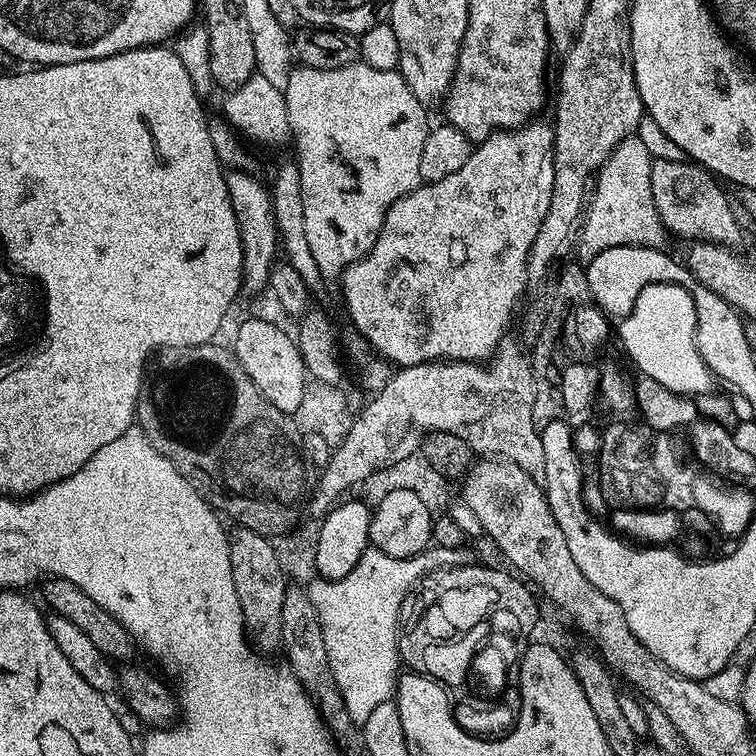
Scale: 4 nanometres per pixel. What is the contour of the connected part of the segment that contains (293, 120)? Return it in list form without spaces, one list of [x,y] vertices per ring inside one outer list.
[[[363,62],[347,64],[338,70],[318,70],[317,68],[293,67],[290,78],[283,89],[286,110],[289,112],[291,128],[291,143],[296,143],[295,155],[300,165],[302,178],[302,219],[306,221],[306,242],[310,242],[310,251],[314,254],[314,262],[318,262],[318,270],[325,278],[339,277],[352,263],[360,260],[374,246],[378,234],[382,230],[382,222],[390,210],[390,206],[398,198],[410,194],[419,188],[422,181],[420,167],[422,166],[422,146],[426,146],[426,138],[430,131],[425,105],[414,98],[410,86],[400,77],[399,71],[374,70],[374,66],[366,66]]]

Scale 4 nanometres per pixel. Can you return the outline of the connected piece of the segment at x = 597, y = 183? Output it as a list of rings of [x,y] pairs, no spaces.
[[[635,134],[627,136],[606,158],[594,180],[594,187],[590,192],[590,199],[586,204],[586,211],[582,217],[582,227],[578,232],[578,252],[580,248],[581,261],[593,260],[602,250],[610,250],[614,246],[642,246],[643,248],[663,249],[666,229],[660,220],[658,210],[654,206],[654,190],[650,190],[650,170],[653,158],[650,150],[642,143],[642,138]]]

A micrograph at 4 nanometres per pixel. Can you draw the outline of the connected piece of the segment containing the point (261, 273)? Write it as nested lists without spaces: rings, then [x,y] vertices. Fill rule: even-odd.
[[[232,170],[226,175],[226,190],[234,206],[234,218],[238,218],[238,230],[242,238],[242,266],[244,267],[243,291],[260,292],[268,288],[272,266],[278,258],[278,231],[272,209],[269,189],[248,170]]]

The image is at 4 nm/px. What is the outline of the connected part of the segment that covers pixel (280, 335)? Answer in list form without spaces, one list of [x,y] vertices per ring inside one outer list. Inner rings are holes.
[[[244,320],[236,332],[234,351],[250,382],[254,382],[258,390],[262,390],[267,400],[274,402],[278,410],[296,413],[298,406],[302,406],[302,398],[310,384],[297,341],[268,320]]]

